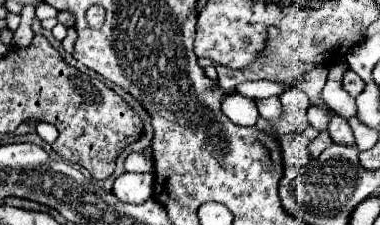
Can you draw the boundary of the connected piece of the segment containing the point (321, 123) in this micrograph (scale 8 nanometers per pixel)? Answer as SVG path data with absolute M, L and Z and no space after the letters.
M311 105L307 110L309 124L319 131L327 128L329 116L331 116L331 110L327 110L325 106Z

